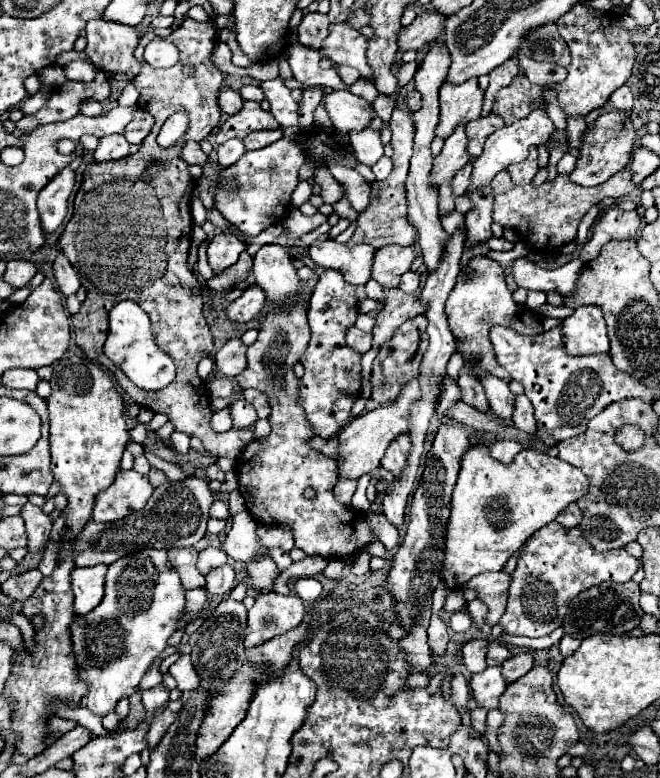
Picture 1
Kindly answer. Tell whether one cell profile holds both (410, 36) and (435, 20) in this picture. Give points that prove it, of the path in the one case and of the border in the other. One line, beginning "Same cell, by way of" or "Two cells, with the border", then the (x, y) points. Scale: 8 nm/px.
Same cell, by way of (422, 27)

